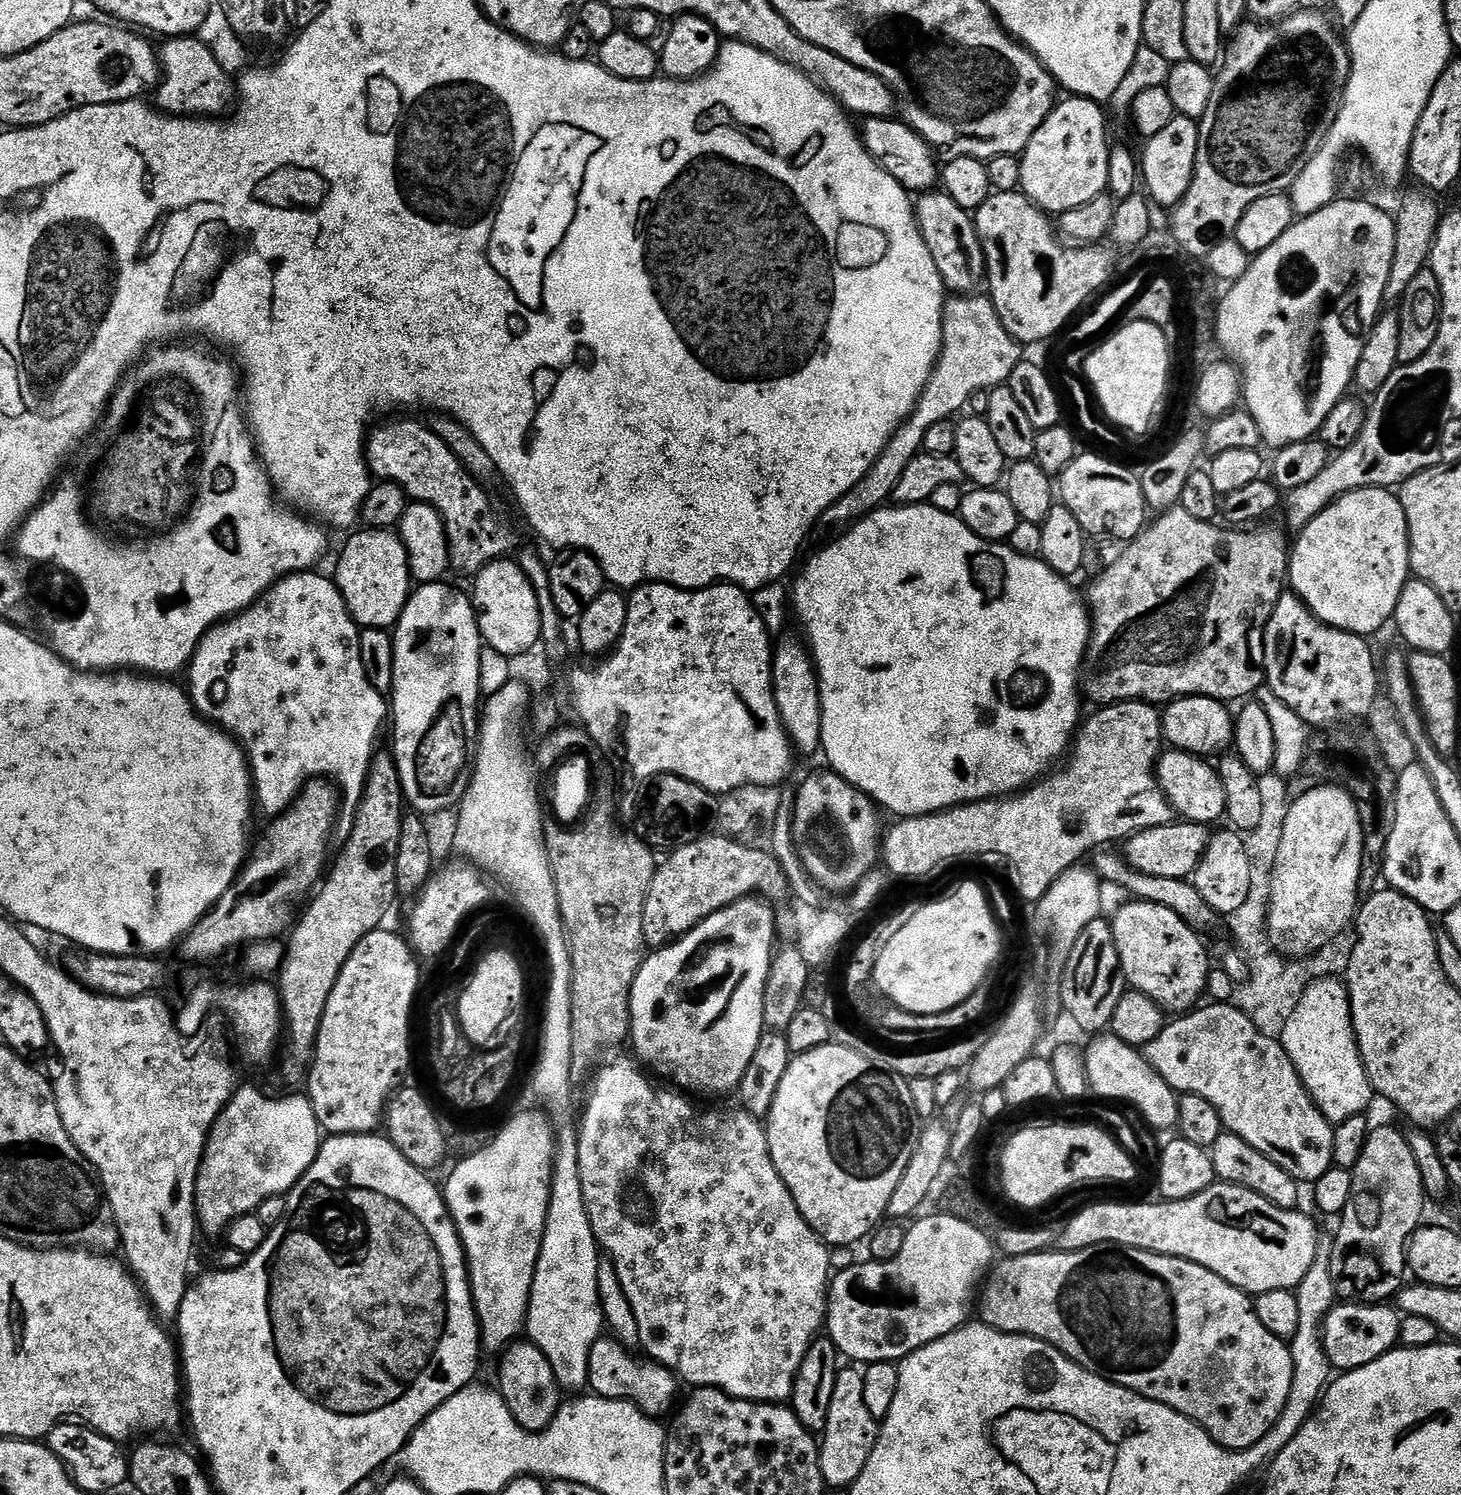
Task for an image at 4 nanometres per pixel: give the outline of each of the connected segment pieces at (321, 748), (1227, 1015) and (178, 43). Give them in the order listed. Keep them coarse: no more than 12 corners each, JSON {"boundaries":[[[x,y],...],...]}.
{"boundaries":[[[309,570],[205,632],[186,692],[255,803],[367,777],[359,688]],[[1237,1009],[1165,1023],[1144,1059],[1298,1182],[1322,1171],[1307,1106]],[[196,38],[158,48],[165,113],[212,118],[228,94],[225,70]]]}

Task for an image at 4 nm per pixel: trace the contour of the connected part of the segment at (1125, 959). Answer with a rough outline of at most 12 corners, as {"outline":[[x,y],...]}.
{"outline":[[1137,899],[1110,920],[1127,987],[1187,1013],[1208,983],[1201,937]]}

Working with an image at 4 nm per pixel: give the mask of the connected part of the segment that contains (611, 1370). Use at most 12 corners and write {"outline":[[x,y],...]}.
{"outline":[[598,1339],[587,1375],[606,1400],[649,1418],[666,1411],[677,1377],[627,1347]]}

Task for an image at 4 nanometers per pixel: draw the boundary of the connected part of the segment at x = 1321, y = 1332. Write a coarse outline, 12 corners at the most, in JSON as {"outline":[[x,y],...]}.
{"outline":[[1337,1303],[1318,1328],[1341,1373],[1392,1351],[1401,1317],[1391,1307]]}

